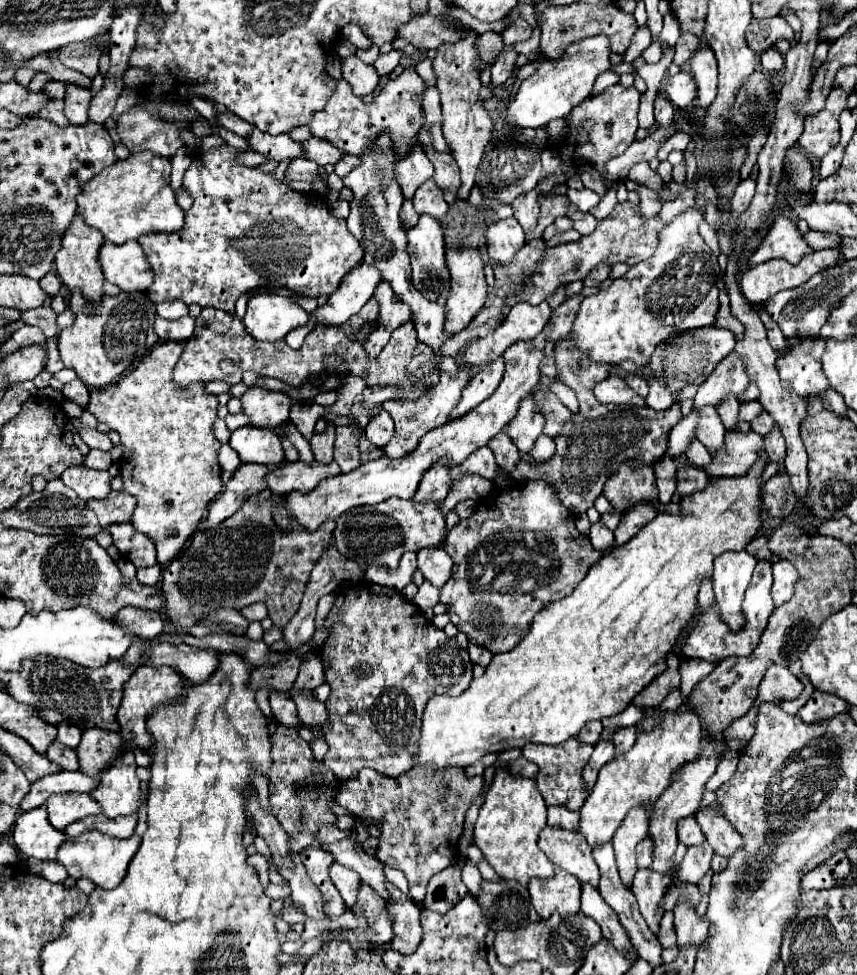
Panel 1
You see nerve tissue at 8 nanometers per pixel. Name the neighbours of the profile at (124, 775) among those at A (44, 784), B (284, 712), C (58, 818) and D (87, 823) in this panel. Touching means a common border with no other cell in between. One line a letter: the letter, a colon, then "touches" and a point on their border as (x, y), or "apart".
A: touches (96, 786)
B: apart
C: touches (96, 801)
D: touches (118, 816)

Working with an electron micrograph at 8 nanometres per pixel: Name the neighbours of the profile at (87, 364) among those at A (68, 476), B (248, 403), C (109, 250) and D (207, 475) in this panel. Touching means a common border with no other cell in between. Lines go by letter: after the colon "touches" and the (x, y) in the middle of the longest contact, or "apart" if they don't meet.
A: apart
B: apart
C: touches (133, 291)
D: touches (126, 372)

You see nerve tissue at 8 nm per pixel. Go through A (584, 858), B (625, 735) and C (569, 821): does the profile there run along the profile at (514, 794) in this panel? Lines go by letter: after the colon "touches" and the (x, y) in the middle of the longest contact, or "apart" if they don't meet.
A: touches (541, 849)
B: apart
C: touches (547, 813)

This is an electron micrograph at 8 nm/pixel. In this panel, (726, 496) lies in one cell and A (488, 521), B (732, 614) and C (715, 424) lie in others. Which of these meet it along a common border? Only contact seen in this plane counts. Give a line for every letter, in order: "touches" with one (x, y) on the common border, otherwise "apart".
A: touches (547, 604)
B: touches (719, 555)
C: apart

